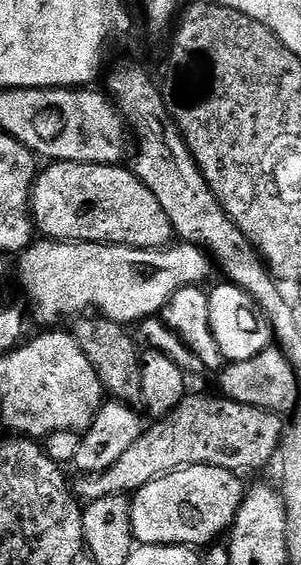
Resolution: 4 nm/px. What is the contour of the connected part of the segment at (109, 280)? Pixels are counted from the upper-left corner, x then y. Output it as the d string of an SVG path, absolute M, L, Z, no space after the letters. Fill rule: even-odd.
M42 237L40 240L34 241L25 250L22 250L17 262L17 278L21 281L21 290L25 293L25 298L29 301L29 306L33 309L33 318L37 322L49 322L45 324L57 324L64 314L68 316L81 316L86 312L99 312L100 317L109 318L112 322L120 322L122 324L130 324L129 322L138 323L140 320L148 316L156 315L162 307L165 306L165 301L176 291L180 286L196 286L204 283L204 278L209 274L209 266L211 270L211 259L200 246L195 246L191 242L178 241L176 244L168 244L165 246L116 246L114 242L67 242L64 240L54 240L51 238Z

